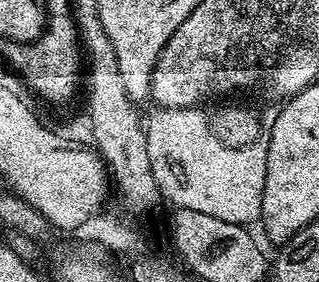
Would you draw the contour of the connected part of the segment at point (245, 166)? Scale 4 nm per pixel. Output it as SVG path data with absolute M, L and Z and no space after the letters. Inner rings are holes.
M164 107L145 124L148 141L148 157L152 161L152 173L158 182L159 192L171 199L174 207L196 209L196 213L208 213L208 217L220 217L220 221L232 221L250 225L262 214L262 194L266 176L266 148L262 145L229 147L216 136L209 118L201 115L198 107Z

